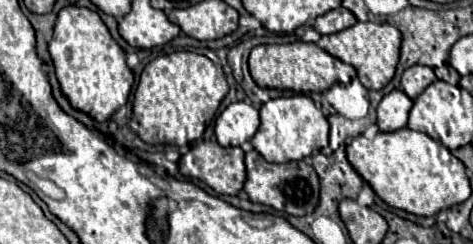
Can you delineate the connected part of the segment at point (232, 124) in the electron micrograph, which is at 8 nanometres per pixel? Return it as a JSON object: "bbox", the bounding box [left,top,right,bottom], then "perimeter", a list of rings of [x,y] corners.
{"bbox":[215,102,259,146],"perimeter":[[[249,102],[229,104],[215,120],[215,136],[221,146],[241,146],[259,128],[259,112]]]}

